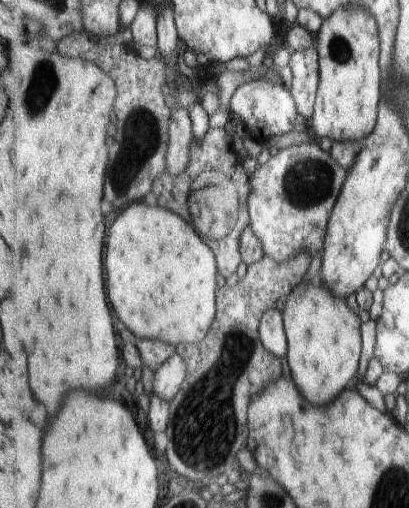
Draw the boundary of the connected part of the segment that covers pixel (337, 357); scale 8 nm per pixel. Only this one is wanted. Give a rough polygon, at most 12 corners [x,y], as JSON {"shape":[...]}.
{"shape":[[321,277],[284,304],[291,373],[329,404],[361,371],[364,322]]}

